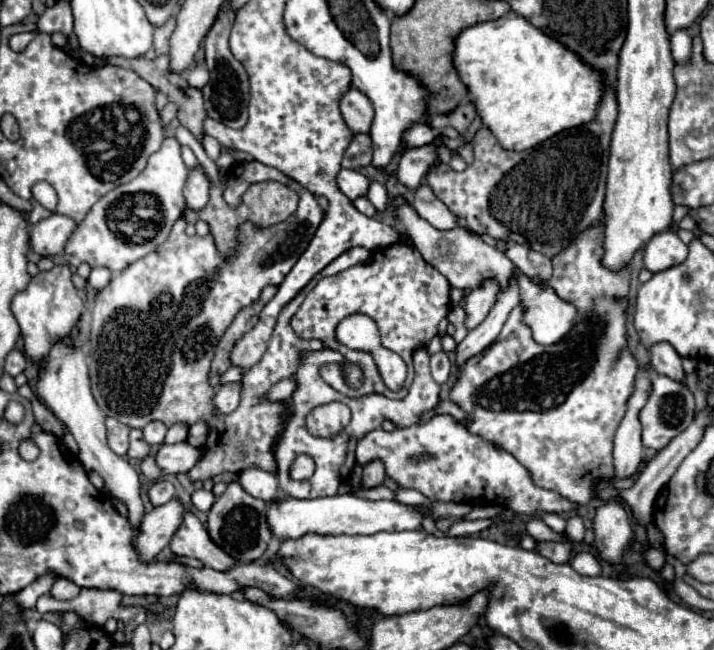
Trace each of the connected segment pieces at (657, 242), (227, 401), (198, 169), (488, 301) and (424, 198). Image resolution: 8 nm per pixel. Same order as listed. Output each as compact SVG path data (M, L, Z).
M674 230L658 232L644 248L644 264L650 272L660 272L684 262L688 246L674 234Z
M230 382L230 384L222 384L218 388L218 394L214 396L214 404L222 414L230 414L238 408L240 404L240 390L242 384L240 382Z
M202 164L190 168L184 196L186 196L186 206L192 210L200 210L208 202L208 190L210 190L210 180Z
M486 278L478 284L478 288L472 288L464 298L464 310L466 310L466 326L468 330L476 328L492 308L492 302L498 294L498 282L494 278Z
M420 186L416 190L416 200L412 202L412 206L420 218L430 222L438 230L452 230L458 226L466 226L464 218L452 214L448 206L436 198L430 186Z

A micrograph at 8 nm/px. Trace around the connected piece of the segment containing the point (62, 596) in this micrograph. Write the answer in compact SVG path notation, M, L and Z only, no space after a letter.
M56 578L50 588L50 596L54 596L56 600L72 600L78 596L78 592L80 588L72 586L72 582L68 582L66 578Z

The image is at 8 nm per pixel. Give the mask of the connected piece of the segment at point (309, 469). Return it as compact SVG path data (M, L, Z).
M298 456L296 462L292 464L290 476L296 478L296 480L306 480L306 478L312 476L312 472L314 472L314 462L312 462L312 458L310 458L310 456Z

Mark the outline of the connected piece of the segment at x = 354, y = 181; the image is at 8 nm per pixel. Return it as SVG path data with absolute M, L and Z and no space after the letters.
M340 170L340 174L336 176L336 182L338 182L338 188L340 188L350 200L368 196L370 180L368 180L364 174L356 172L356 170Z

